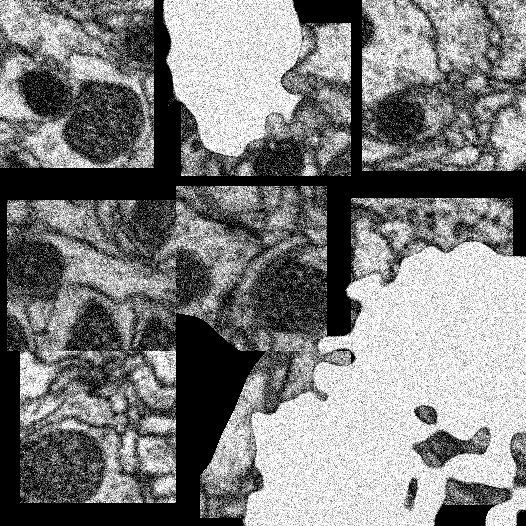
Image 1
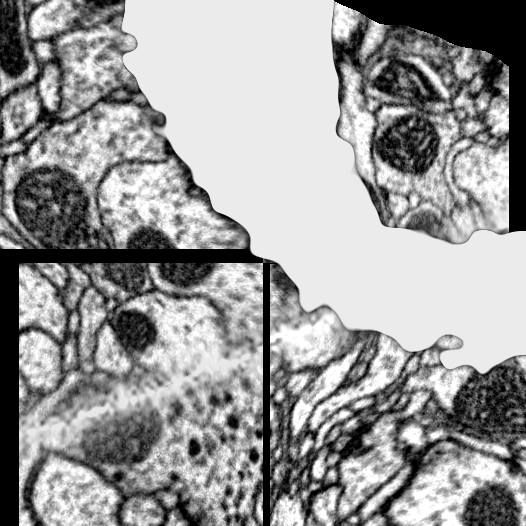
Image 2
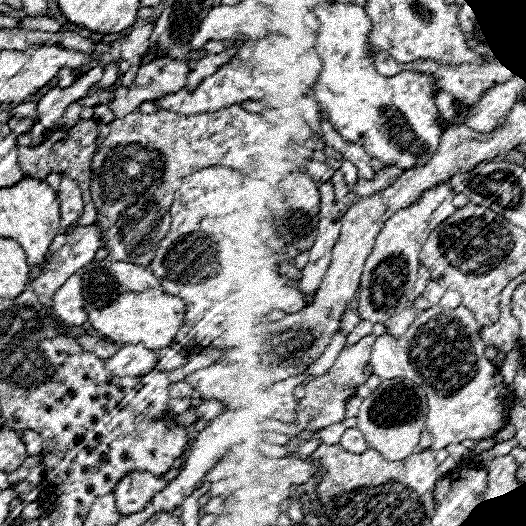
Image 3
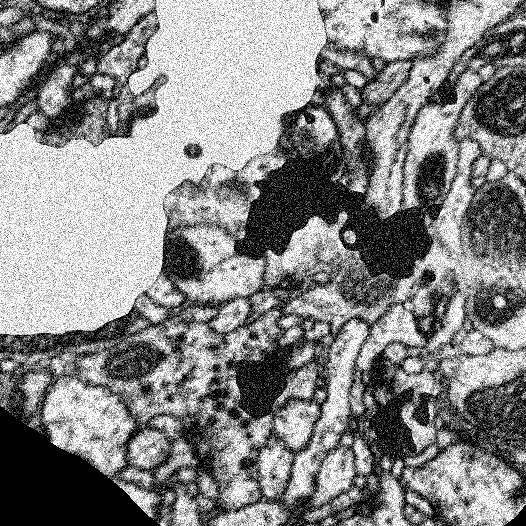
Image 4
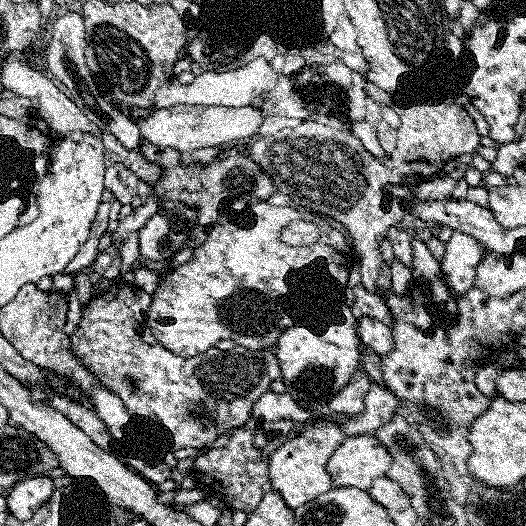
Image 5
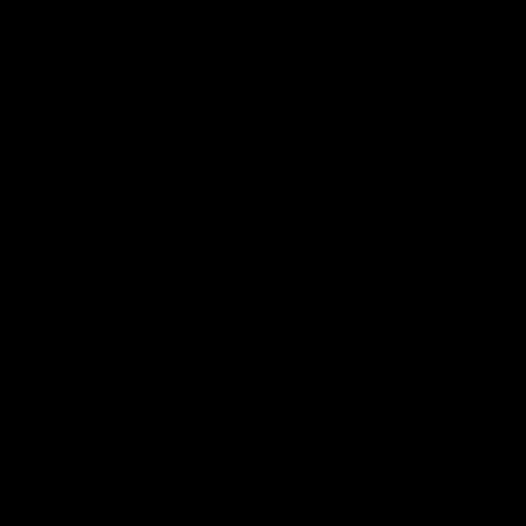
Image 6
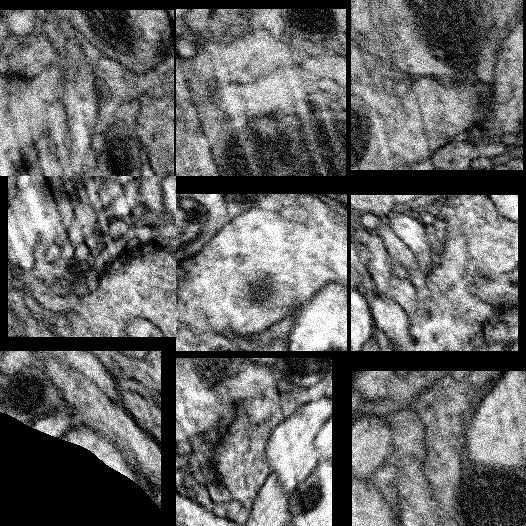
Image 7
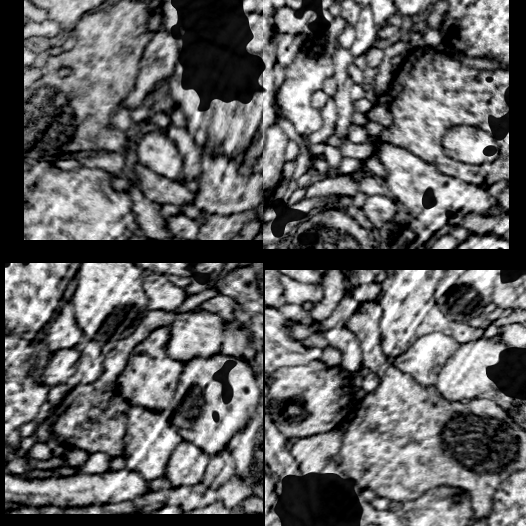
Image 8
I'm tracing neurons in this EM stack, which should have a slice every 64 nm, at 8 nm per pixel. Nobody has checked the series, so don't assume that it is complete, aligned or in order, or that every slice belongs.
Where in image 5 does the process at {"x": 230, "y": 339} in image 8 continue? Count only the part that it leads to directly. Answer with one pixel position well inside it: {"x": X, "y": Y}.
{"x": 387, "y": 494}

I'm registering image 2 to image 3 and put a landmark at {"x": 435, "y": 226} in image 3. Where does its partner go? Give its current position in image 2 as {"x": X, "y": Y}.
{"x": 372, "y": 143}

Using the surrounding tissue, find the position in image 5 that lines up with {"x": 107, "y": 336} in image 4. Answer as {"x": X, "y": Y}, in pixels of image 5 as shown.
{"x": 414, "y": 442}

